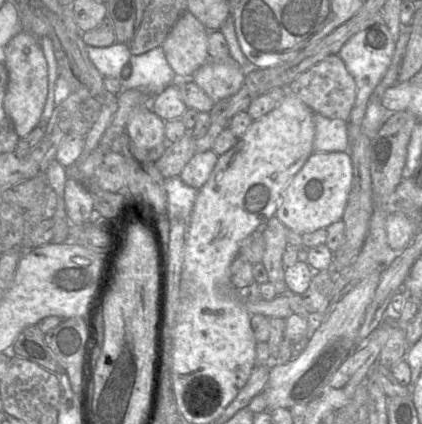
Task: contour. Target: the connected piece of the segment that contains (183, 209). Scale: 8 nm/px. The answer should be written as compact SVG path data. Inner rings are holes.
M180 177L166 178L165 179L165 188L167 191L167 216L170 220L170 223L171 223L171 220L184 220L185 224L186 224L186 231L187 231L187 226L188 226L188 223L189 223L189 220L190 220L190 217L191 217L191 214L193 211L194 203L195 203L195 200L196 200L199 190L186 185L181 180Z

